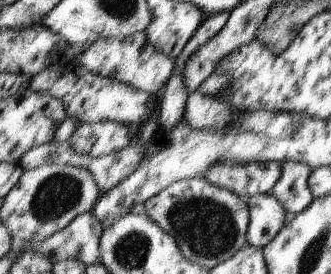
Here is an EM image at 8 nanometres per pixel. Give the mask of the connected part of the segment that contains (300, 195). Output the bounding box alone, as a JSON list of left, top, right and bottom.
[272,161,314,217]

